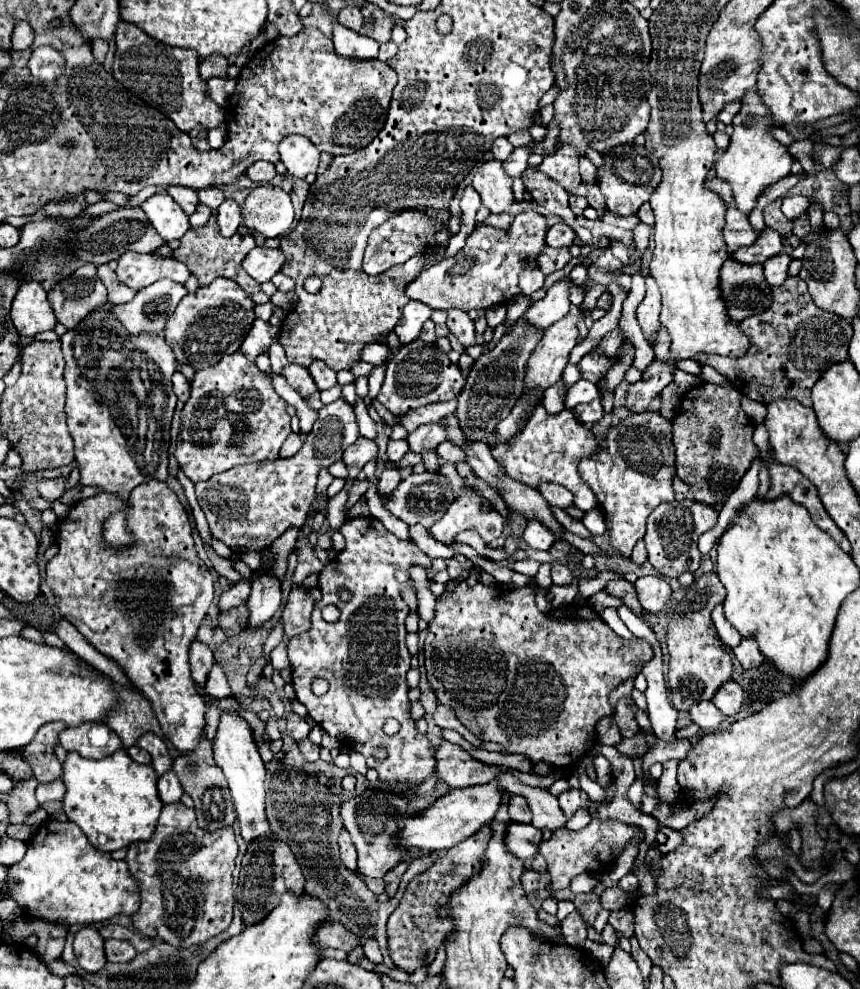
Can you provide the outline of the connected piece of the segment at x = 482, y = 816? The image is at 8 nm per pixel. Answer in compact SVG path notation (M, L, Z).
M496 780L484 786L470 786L470 788L458 788L450 790L444 796L440 796L434 804L428 808L410 814L404 824L400 826L400 844L404 844L404 852L418 850L422 854L438 854L446 852L452 846L460 844L462 840L476 834L484 824L488 824L494 814L498 812L502 804L502 790Z

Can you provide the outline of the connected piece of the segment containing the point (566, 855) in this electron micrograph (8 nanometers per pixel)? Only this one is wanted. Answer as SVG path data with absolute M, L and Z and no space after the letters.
M592 820L586 828L570 832L566 828L558 828L552 832L550 840L540 844L540 854L548 862L548 872L552 876L552 890L562 890L570 886L570 880L582 872L600 872L614 858L624 852L626 842L638 832L636 826L628 826L616 820Z

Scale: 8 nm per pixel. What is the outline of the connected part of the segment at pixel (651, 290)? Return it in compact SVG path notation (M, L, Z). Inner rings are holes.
M648 276L646 278L646 298L636 308L636 318L650 346L654 346L658 340L658 330L660 330L658 316L660 316L660 290L656 282L652 280L652 276Z

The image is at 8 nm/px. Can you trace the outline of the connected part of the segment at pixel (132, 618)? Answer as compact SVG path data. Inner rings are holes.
M148 480L136 486L130 494L130 504L122 504L116 496L98 492L70 508L68 518L58 528L58 542L60 552L46 564L46 584L52 588L60 612L96 650L116 660L128 680L146 694L172 746L180 754L192 752L196 744L200 744L206 704L190 676L188 650L214 598L214 580L196 554L190 520L178 496L160 480ZM112 512L126 512L128 528L136 536L136 548L128 552L108 552L108 548L104 548L102 524ZM138 550L152 550L150 560L138 564Z

